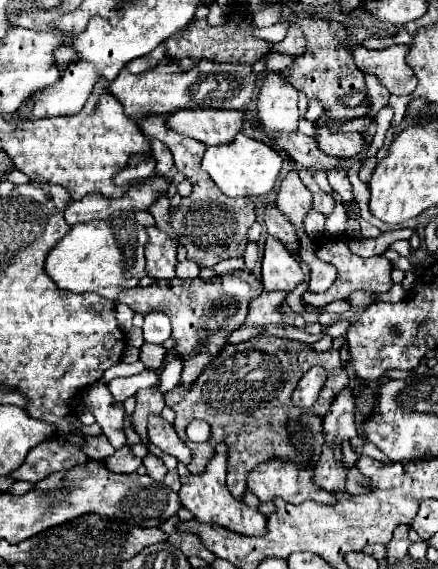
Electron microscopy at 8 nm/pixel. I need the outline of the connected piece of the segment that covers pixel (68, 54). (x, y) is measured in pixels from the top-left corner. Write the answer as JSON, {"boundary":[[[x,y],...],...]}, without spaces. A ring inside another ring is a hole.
{"boundary":[[[62,45],[62,49],[56,49],[56,61],[58,61],[58,69],[66,69],[66,65],[70,65],[70,61],[74,59],[74,49]]]}

